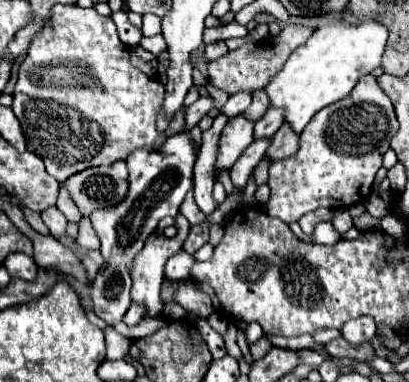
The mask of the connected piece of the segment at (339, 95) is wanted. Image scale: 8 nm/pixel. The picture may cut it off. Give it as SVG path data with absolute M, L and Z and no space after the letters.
M331 20L327 26L315 30L309 40L289 56L281 72L277 72L263 88L269 96L269 106L281 108L285 112L285 124L289 124L295 134L301 134L321 108L349 96L361 76L371 74L381 66L387 34L387 28L377 22L349 26L343 20Z

